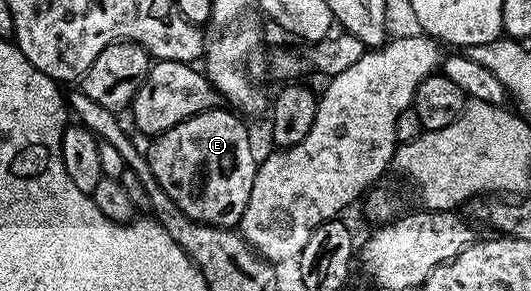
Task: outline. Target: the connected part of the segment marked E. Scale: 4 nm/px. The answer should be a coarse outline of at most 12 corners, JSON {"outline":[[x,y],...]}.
{"outline":[[208,109],[152,138],[191,219],[240,226],[259,164],[242,118]]}

